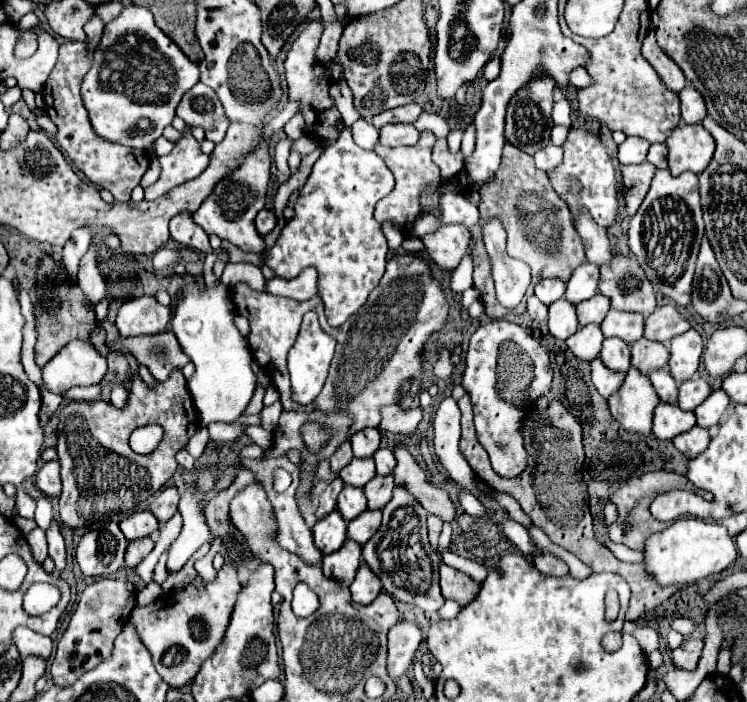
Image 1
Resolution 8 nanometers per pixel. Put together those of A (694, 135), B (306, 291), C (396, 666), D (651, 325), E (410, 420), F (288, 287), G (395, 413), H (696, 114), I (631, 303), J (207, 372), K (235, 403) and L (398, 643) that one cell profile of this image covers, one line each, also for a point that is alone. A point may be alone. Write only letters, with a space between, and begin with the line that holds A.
A
B F
C L
D
E G
H
I
J K

